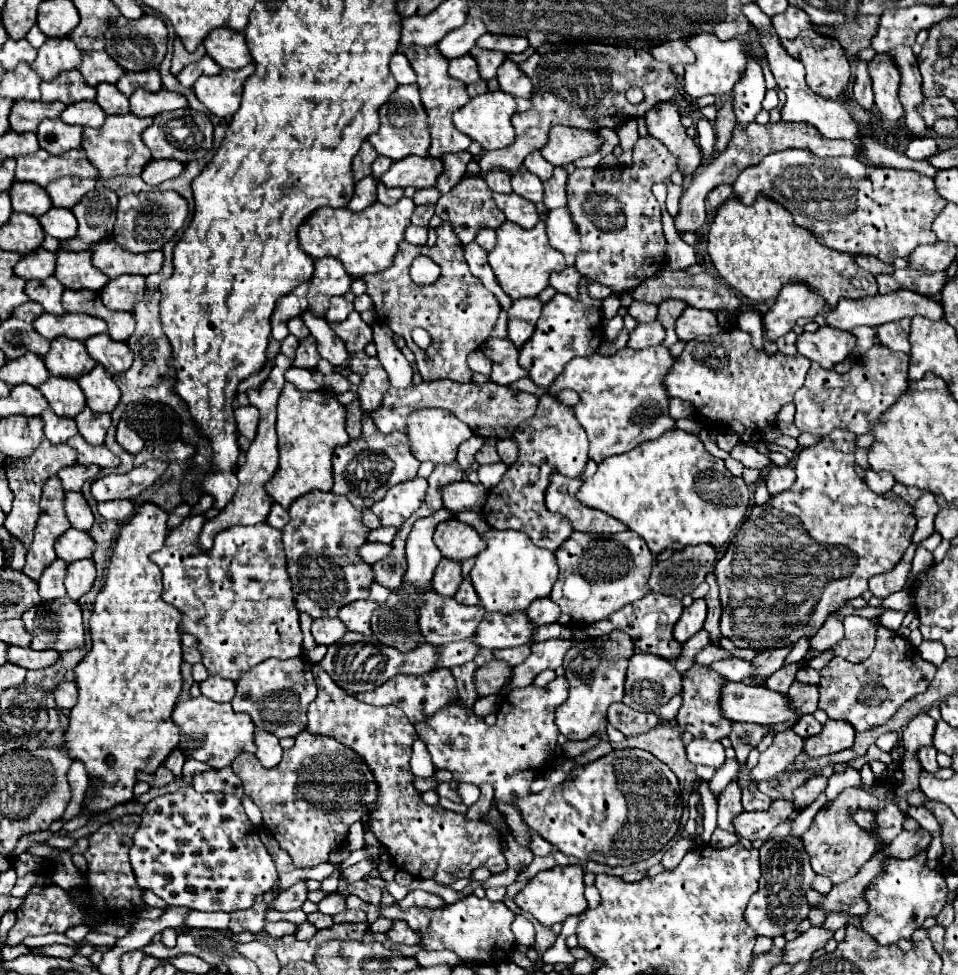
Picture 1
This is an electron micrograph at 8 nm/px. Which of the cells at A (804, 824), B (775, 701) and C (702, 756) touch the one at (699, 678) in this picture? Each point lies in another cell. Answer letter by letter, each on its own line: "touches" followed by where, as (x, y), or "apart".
A: apart
B: touches (719, 706)
C: touches (706, 739)

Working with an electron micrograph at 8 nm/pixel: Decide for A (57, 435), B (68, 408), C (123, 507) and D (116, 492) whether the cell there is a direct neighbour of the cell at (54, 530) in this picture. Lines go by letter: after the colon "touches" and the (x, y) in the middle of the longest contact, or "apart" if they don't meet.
A: apart
B: apart
C: apart
D: apart

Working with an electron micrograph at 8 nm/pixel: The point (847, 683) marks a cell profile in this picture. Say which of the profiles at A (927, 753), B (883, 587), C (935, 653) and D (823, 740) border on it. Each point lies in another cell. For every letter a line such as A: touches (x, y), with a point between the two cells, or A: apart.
A: apart
B: apart
C: touches (924, 659)
D: touches (847, 721)

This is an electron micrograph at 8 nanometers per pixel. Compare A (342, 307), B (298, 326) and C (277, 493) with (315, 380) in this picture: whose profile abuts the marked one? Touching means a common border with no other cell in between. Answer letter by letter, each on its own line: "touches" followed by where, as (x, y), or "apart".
A: apart
B: apart
C: touches (301, 390)

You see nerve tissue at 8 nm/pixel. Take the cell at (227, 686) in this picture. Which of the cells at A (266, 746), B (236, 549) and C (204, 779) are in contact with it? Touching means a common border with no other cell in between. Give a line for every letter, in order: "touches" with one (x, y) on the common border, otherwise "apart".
A: apart
B: touches (223, 677)
C: apart

